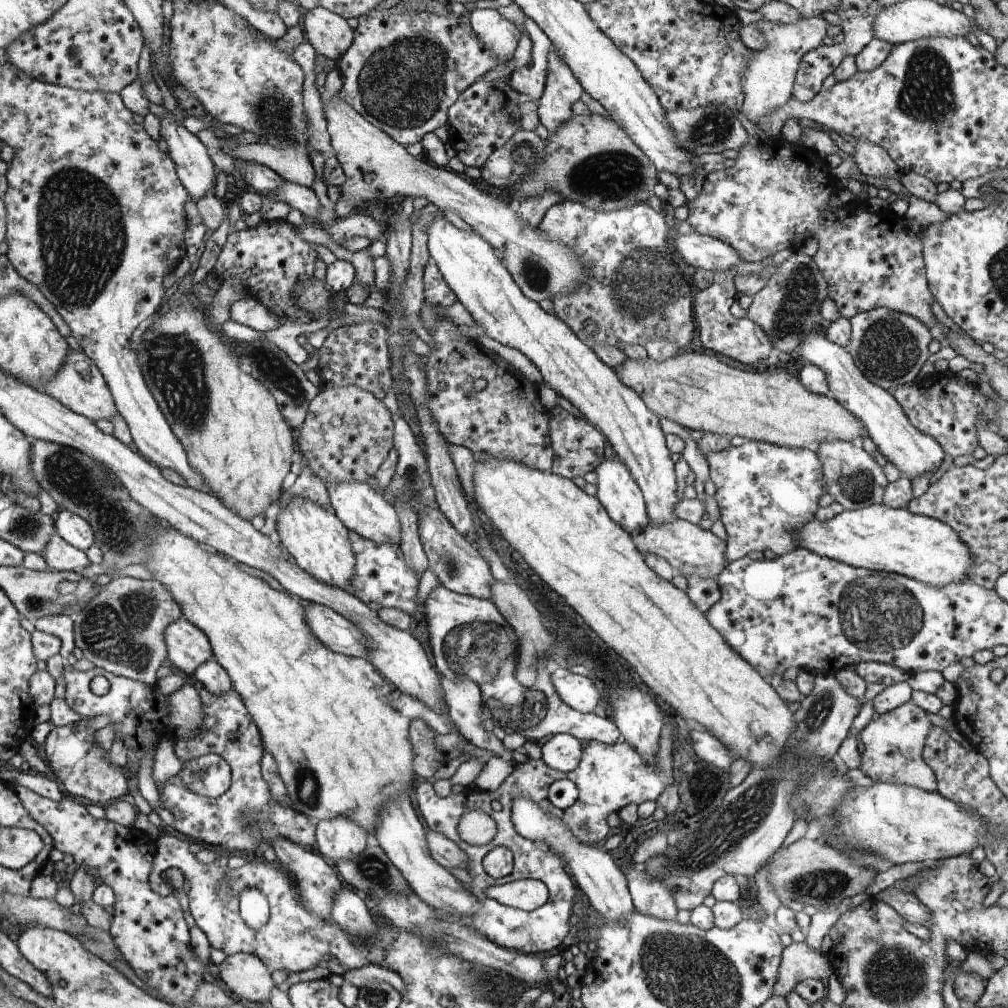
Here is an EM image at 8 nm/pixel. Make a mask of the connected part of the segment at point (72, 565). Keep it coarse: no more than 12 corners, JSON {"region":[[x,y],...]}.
{"region":[[56,532],[42,556],[48,567],[82,573],[86,551]]}

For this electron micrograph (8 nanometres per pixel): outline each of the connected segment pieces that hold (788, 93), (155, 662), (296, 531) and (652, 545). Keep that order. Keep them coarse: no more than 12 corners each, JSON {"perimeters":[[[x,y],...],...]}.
{"perimeters":[[[822,16],[754,23],[768,41],[745,70],[743,116],[772,116],[793,96],[802,57],[826,38]],[[116,577],[73,618],[79,656],[153,686],[184,619],[156,579]],[[297,497],[275,537],[304,572],[346,591],[355,575],[335,512]],[[684,519],[632,533],[677,574],[718,576],[728,543]]]}

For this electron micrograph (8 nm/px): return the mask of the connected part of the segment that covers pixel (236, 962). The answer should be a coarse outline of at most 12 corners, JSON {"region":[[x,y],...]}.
{"region":[[250,953],[213,968],[236,999],[269,1003],[271,970]]}

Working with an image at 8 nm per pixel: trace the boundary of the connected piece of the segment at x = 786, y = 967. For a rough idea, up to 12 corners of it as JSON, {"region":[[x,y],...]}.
{"region":[[805,941],[785,948],[773,994],[834,974],[829,956]]}

